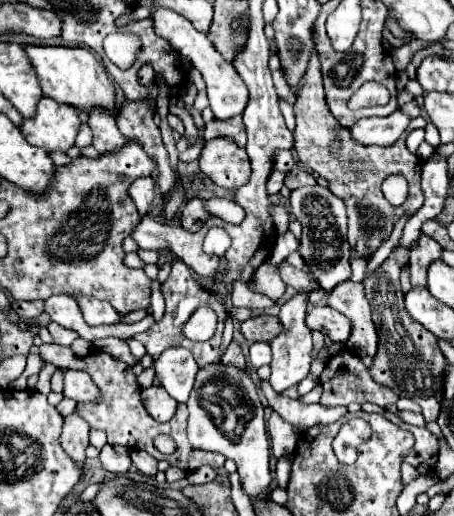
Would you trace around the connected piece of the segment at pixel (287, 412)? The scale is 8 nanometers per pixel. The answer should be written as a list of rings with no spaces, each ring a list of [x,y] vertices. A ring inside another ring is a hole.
[[[260,383],[260,389],[264,391],[268,405],[290,425],[298,427],[300,431],[306,431],[314,425],[330,425],[346,415],[346,407],[320,407],[320,405],[304,405],[296,399],[288,399],[280,393],[276,393],[270,383]]]

